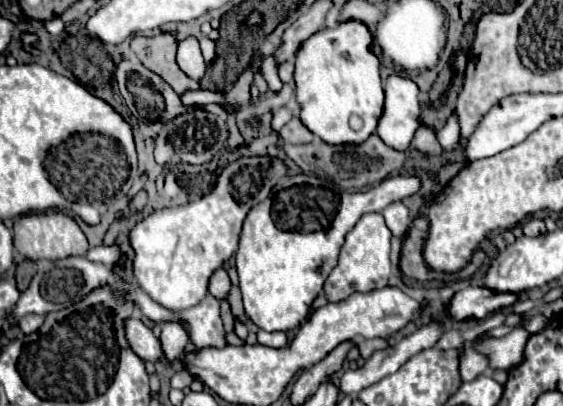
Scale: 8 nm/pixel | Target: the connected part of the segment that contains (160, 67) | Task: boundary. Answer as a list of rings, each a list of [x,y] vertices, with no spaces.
[[[163,33],[159,37],[133,37],[131,39],[131,51],[135,57],[153,73],[163,77],[177,95],[183,95],[185,91],[197,91],[199,83],[189,79],[185,73],[175,63],[175,51],[177,51],[177,41],[173,35]]]

